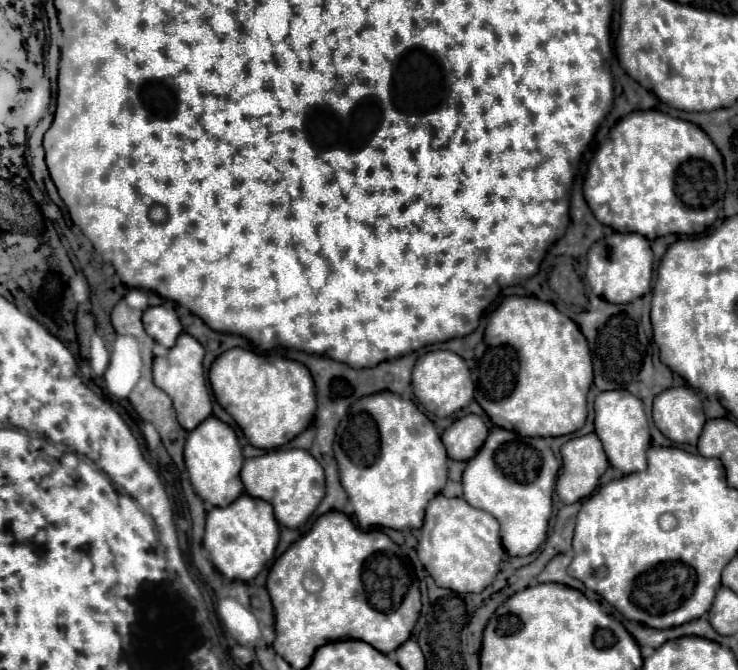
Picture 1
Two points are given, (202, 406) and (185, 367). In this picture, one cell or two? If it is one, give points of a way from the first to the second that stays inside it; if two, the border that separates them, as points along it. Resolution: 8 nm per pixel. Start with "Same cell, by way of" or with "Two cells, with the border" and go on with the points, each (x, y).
Same cell, by way of (197, 384)

